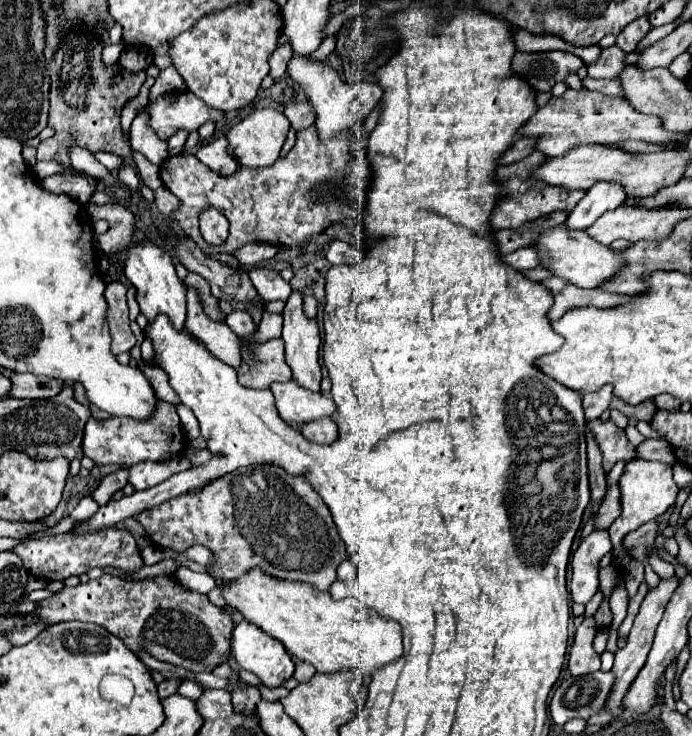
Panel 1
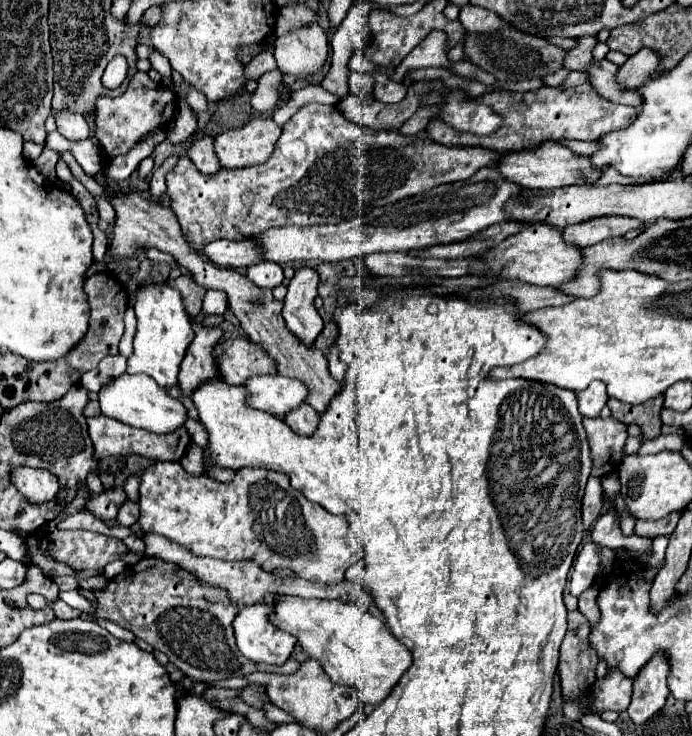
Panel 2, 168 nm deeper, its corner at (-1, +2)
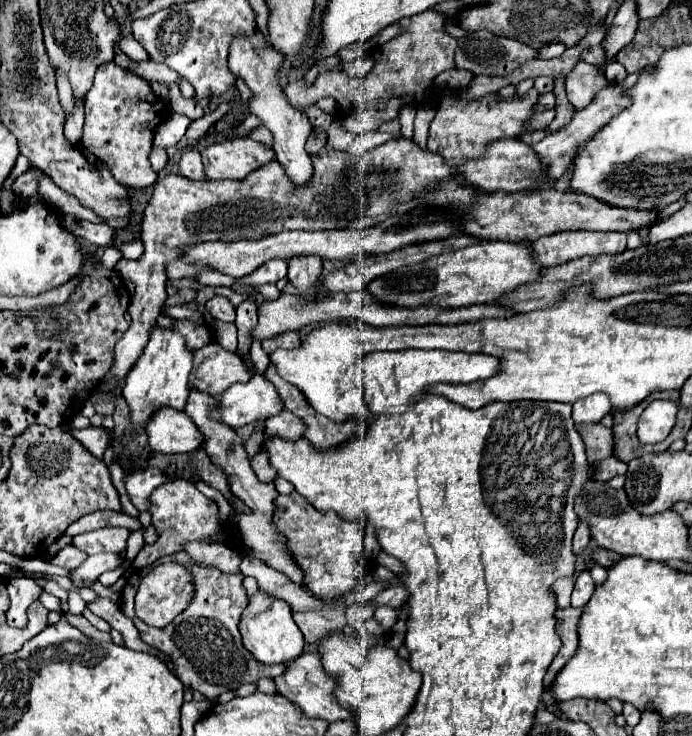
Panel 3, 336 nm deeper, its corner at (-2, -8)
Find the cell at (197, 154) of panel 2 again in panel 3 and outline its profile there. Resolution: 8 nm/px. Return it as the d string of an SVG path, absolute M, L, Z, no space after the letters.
M189 150L181 156L179 160L179 174L189 178L189 180L203 180L203 162L201 162L201 154L197 150Z

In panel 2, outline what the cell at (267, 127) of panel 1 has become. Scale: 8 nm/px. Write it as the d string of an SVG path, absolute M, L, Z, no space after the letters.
M256 116L242 128L232 128L216 136L216 156L224 168L264 164L282 128L270 116Z

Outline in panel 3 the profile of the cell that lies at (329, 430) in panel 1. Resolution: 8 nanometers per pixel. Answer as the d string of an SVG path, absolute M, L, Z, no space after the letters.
M283 410L271 418L265 420L265 434L267 436L279 436L285 440L299 440L303 436L303 422L291 414L289 410Z

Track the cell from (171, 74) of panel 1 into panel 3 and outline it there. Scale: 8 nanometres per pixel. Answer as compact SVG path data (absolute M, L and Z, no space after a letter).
M125 34L125 36L119 40L119 48L121 48L131 60L135 60L135 62L141 62L141 60L147 60L147 58L149 58L147 52L143 50L143 46L137 44L131 34Z

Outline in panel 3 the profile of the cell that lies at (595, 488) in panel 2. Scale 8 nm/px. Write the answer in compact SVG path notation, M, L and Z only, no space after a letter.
M579 522L579 528L575 532L575 538L573 538L573 554L579 556L585 552L585 548L589 546L589 526L587 522Z

